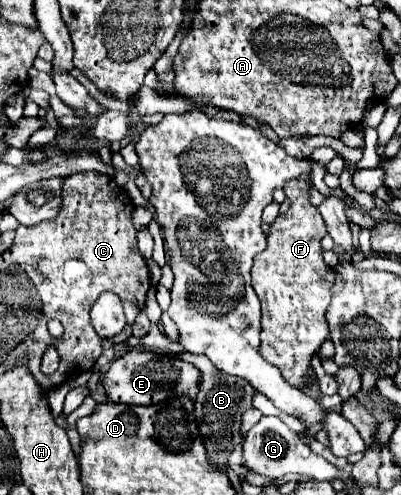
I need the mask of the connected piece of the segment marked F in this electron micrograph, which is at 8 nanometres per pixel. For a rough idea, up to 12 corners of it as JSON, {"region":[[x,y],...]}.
{"region":[[305,178],[271,225],[251,285],[261,355],[301,389],[329,339],[335,281]]}

